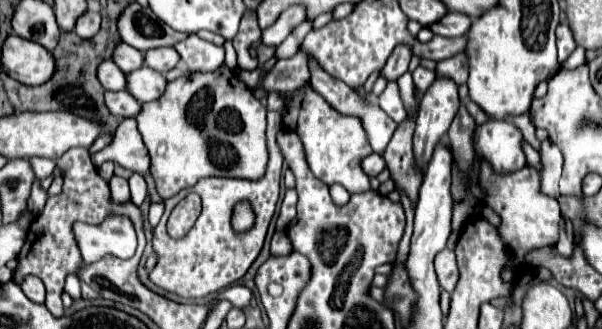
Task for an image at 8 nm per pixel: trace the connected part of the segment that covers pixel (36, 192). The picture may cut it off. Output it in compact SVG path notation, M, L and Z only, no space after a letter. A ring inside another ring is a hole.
M43 180L40 181L40 185L35 182L33 184L33 192L31 192L31 198L29 198L29 210L37 216L37 214L41 214L41 208L45 208L45 202L47 202L47 194L45 194L45 186L41 184ZM41 187L44 190L41 190Z

